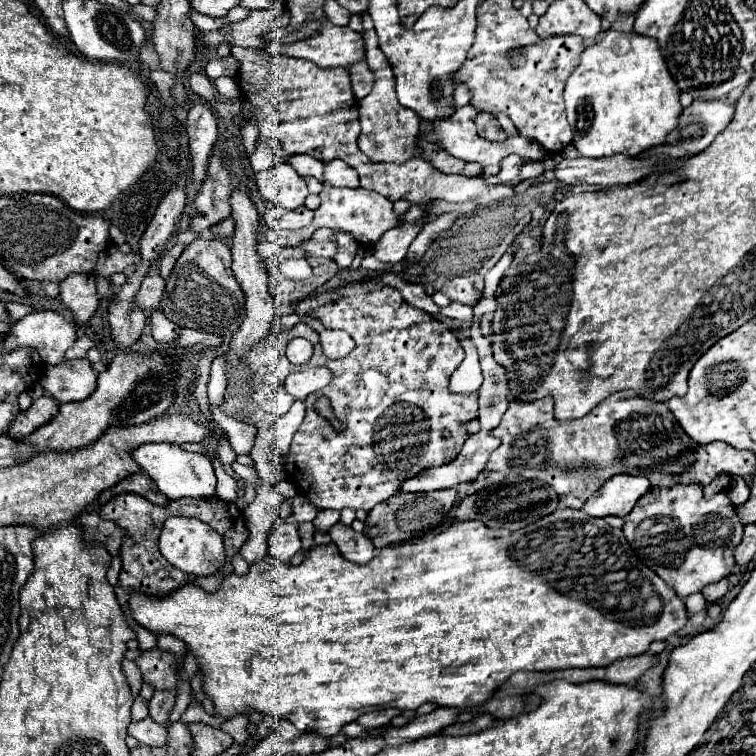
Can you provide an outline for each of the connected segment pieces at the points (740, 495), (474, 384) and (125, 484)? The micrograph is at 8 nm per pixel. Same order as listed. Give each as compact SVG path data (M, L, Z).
M732 478L732 480L734 480L734 484L728 490L728 496L730 496L732 504L736 504L736 506L744 504L748 500L748 496L750 496L750 488L746 486L746 482L742 478Z
M456 330L458 340L466 352L464 362L456 368L456 372L450 378L450 390L452 392L464 392L464 394L472 394L482 386L482 370L480 370L480 358L478 358L478 350L474 346L474 342L464 336L460 330Z
M136 472L124 480L120 480L116 486L104 490L100 494L100 502L106 502L110 500L112 496L118 496L118 494L124 494L124 492L132 492L132 494L140 494L144 498L148 498L152 504L164 504L168 498L164 494L160 494L160 490L156 490L156 484L152 482L152 478L148 478L146 474L142 472Z

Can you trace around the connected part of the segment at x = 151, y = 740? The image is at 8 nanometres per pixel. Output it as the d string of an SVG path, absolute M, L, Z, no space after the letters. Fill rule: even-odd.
M150 716L140 720L140 722L132 722L128 726L128 734L146 746L164 746L164 742L168 740L166 726L154 722Z

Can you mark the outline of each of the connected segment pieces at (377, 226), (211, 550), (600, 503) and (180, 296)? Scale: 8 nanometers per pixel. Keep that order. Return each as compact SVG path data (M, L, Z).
M324 184L324 190L320 194L322 198L322 204L320 208L314 212L314 220L310 222L310 226L304 226L300 228L300 234L304 234L306 238L312 236L318 228L332 228L332 230L340 230L340 232L348 232L354 236L354 240L362 242L362 246L374 246L380 236L390 230L390 228L396 228L400 226L400 218L394 214L392 210L392 202L376 192L370 192L370 190L364 190L364 188L356 188L356 190L350 190L350 188L336 188L336 186L328 186Z
M168 518L160 534L160 552L172 566L196 576L214 574L224 564L224 546L220 534L196 518Z
M614 476L610 478L602 488L600 492L596 492L586 504L584 504L584 512L588 516L594 516L594 518L604 518L604 516L620 516L624 518L626 514L629 514L638 501L648 490L651 489L650 482L644 476Z
M218 238L212 240L194 240L186 246L182 256L178 258L170 278L166 280L164 298L160 302L162 314L176 322L180 328L204 330L212 334L220 334L230 338L236 328L240 328L246 316L246 298L236 282L232 268L230 268L230 248L222 244Z

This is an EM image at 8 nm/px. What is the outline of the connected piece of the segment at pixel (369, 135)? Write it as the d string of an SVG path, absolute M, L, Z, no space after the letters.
M368 14L362 16L362 24L364 24L364 40L366 40L366 62L370 66L370 70L376 76L376 82L372 86L372 92L362 98L358 102L358 110L360 110L360 138L358 138L358 148L372 160L372 162L394 162L394 164L404 164L412 158L424 158L422 150L418 148L418 136L420 136L420 118L400 106L396 92L394 92L394 74L392 68L388 66L388 60L384 58L384 54L378 50L378 42L376 42L376 32L374 32L374 24L372 18Z

